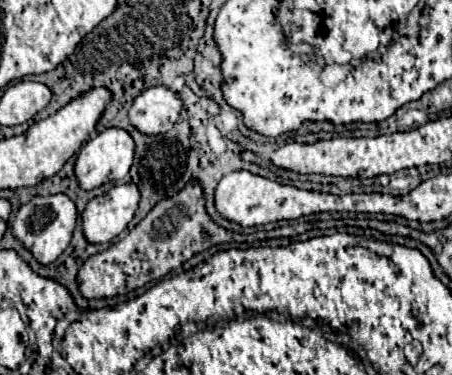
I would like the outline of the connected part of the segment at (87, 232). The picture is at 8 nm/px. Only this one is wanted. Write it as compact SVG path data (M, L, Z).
M135 184L113 186L107 194L95 196L81 214L81 230L89 244L111 242L133 220L139 202Z

